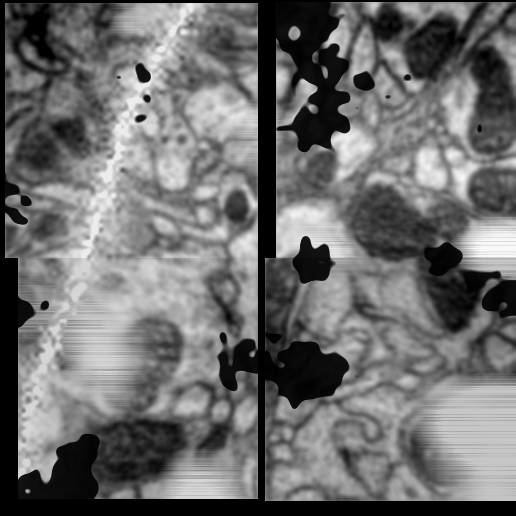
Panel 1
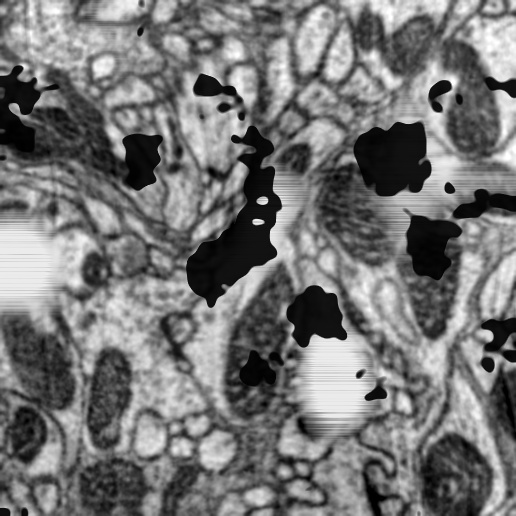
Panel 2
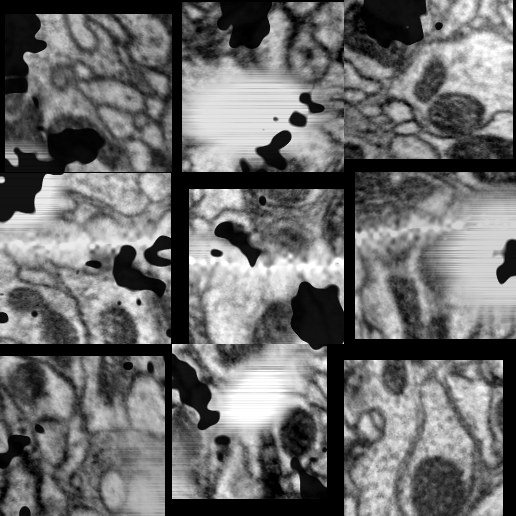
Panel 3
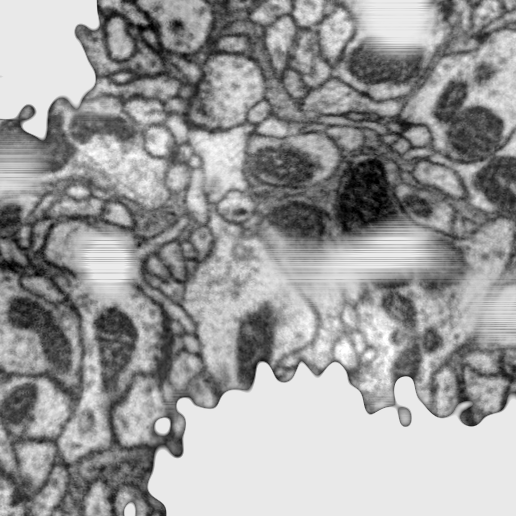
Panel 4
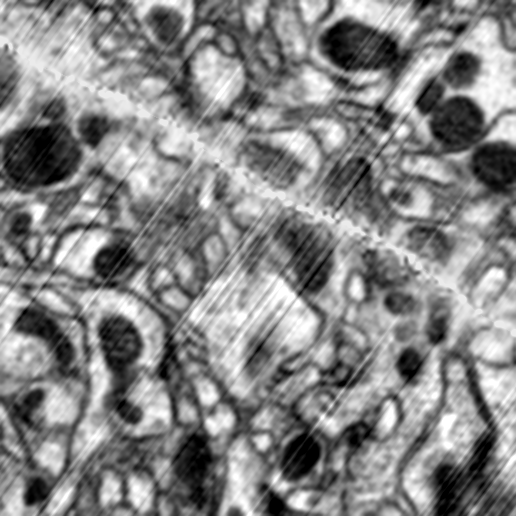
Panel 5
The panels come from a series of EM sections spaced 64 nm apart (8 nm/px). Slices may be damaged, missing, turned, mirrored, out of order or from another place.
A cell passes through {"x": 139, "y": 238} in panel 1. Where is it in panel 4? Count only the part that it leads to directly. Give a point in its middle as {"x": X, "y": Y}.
{"x": 116, "y": 213}

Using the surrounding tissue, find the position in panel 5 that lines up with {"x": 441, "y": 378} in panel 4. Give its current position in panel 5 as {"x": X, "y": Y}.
{"x": 452, "y": 372}

